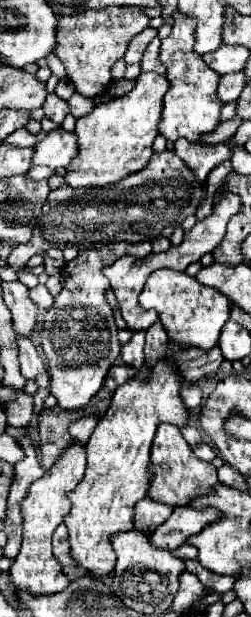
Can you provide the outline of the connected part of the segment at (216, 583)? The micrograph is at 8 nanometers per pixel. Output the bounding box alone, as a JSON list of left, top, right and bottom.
[186,560,234,594]

